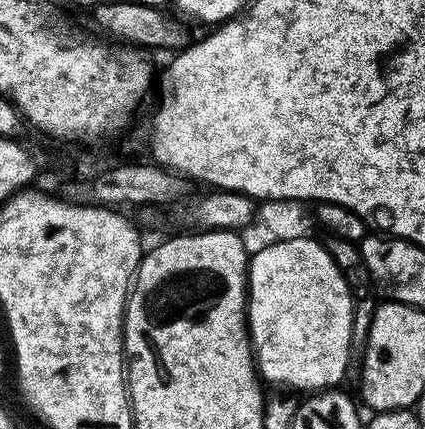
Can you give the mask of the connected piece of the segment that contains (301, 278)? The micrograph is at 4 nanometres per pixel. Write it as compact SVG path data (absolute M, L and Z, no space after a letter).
M313 237L277 241L250 256L245 276L249 296L245 310L257 370L266 382L284 383L284 388L299 393L318 393L340 386L351 359L351 322L355 319L347 279L324 244Z

